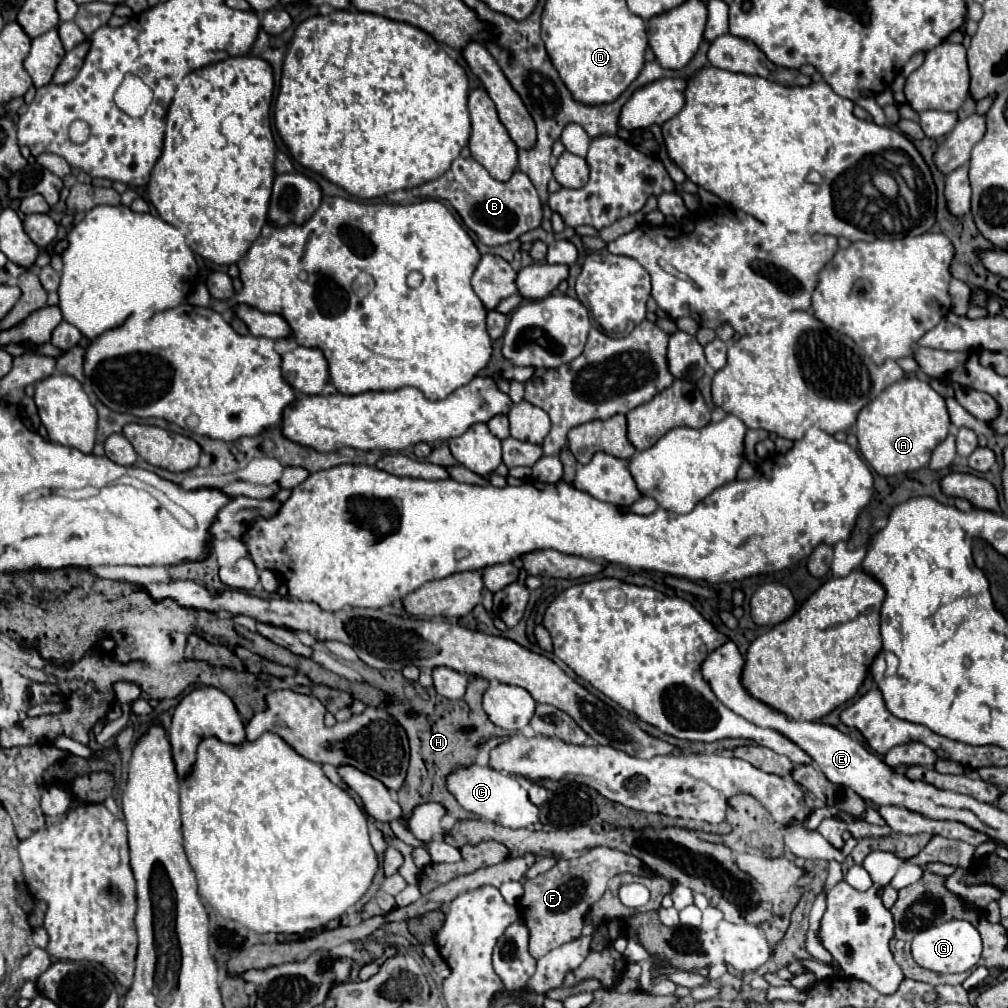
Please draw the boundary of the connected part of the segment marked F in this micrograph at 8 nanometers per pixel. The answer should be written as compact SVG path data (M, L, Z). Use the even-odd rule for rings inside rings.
M593 848L587 852L587 860L559 860L551 870L539 874L525 882L525 894L521 896L521 906L517 906L521 918L529 928L529 952L533 958L541 958L553 948L571 942L581 936L583 916L593 902L597 902L607 882L621 872L631 872L635 876L653 876L653 872L637 856L625 854L615 848Z

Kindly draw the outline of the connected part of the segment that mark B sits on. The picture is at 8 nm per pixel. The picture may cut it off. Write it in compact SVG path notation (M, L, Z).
M457 158L453 160L451 168L421 186L415 186L411 190L417 198L443 198L453 204L453 208L463 218L465 226L469 226L473 232L477 232L479 240L487 246L499 246L517 240L521 234L535 230L541 226L543 220L543 208L539 194L531 180L523 172L515 172L511 180L499 182L489 176L489 172L473 158Z

